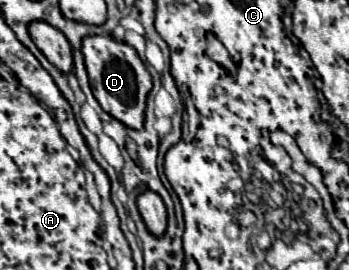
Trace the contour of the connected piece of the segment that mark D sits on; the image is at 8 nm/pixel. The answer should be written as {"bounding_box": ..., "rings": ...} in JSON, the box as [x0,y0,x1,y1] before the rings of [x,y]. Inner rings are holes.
{"bounding_box":[81,34,151,130],"rings":[[[91,34],[83,38],[81,52],[85,58],[85,68],[89,72],[93,94],[99,100],[101,108],[113,118],[121,120],[125,126],[141,130],[145,100],[151,90],[151,74],[143,60],[137,56],[137,50],[125,42],[117,42],[113,36]]]}

